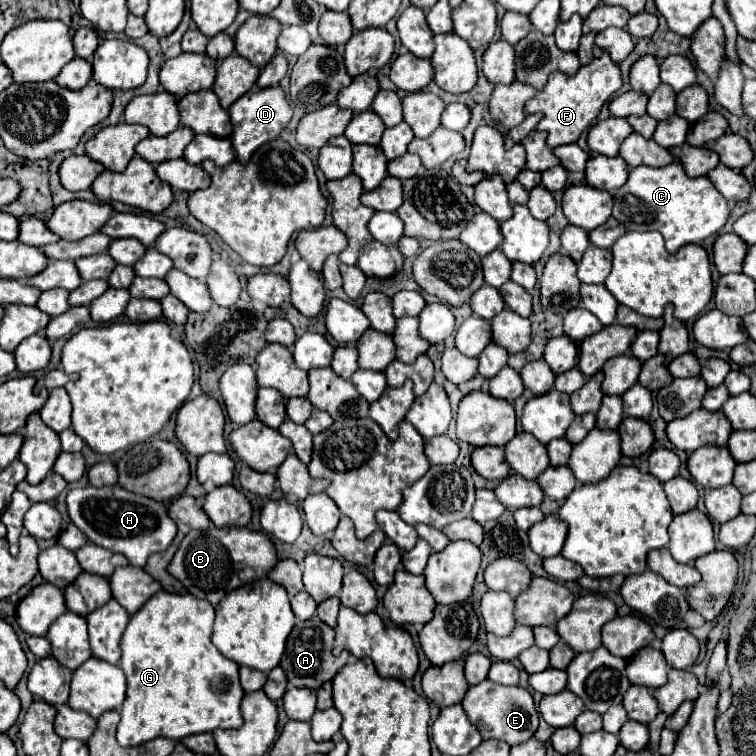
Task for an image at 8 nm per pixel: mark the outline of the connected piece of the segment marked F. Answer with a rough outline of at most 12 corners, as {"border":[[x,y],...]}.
{"border":[[595,47],[575,75],[551,73],[527,101],[551,149],[575,143],[621,89]]}

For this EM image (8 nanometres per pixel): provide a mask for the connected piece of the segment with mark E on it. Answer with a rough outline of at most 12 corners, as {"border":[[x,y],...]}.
{"border":[[485,679],[461,705],[483,739],[519,745],[539,725],[531,693]]}

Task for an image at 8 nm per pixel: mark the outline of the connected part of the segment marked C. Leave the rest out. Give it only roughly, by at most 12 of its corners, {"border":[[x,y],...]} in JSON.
{"border":[[677,161],[631,169],[613,217],[669,253],[729,217],[709,177]]}

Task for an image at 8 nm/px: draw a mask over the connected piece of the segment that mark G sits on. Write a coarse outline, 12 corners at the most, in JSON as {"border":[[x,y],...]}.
{"border":[[161,589],[121,637],[117,741],[243,725],[215,609]]}

